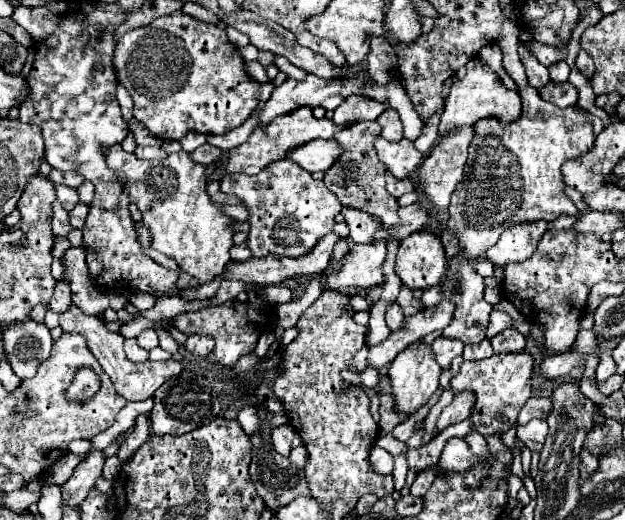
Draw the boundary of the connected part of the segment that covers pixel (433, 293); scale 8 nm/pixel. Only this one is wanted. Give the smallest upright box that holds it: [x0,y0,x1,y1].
[422,285,442,307]

